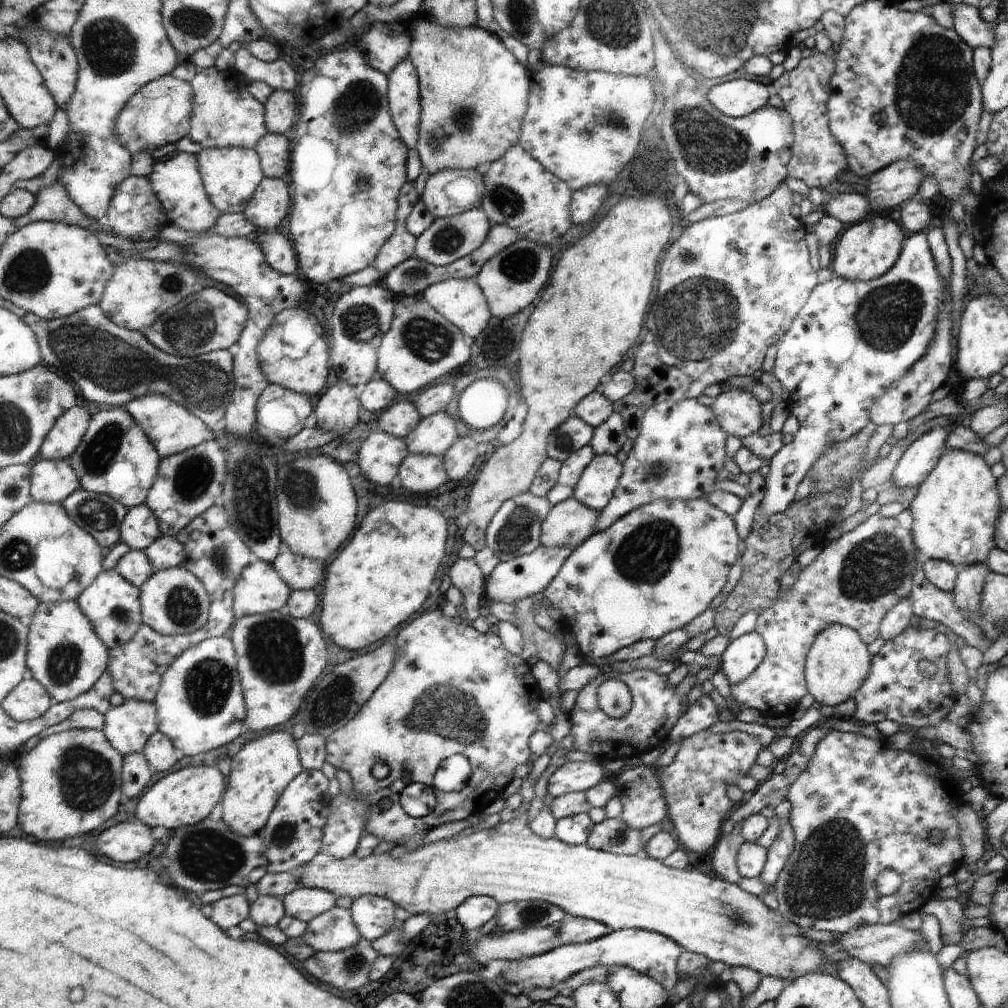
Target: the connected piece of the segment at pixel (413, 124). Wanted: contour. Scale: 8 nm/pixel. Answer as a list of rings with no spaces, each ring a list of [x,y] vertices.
[[[411,56],[389,76],[389,96],[391,96],[391,114],[395,118],[395,126],[403,140],[411,150],[419,146],[419,126],[421,126],[421,78],[419,70]]]

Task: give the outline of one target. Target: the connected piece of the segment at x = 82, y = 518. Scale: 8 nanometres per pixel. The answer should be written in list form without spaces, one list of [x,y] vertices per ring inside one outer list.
[[[79,488],[71,498],[63,502],[69,516],[89,534],[97,538],[97,542],[111,550],[113,546],[123,542],[123,524],[129,514],[129,508],[123,506],[113,496],[95,494]]]

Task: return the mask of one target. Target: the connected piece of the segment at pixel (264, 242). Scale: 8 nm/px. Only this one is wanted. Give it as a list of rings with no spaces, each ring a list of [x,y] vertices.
[[[277,230],[259,232],[255,236],[255,242],[259,242],[269,266],[279,270],[281,274],[291,276],[291,274],[301,272],[301,264],[297,264],[299,254],[295,254],[295,248],[285,234],[281,234]]]

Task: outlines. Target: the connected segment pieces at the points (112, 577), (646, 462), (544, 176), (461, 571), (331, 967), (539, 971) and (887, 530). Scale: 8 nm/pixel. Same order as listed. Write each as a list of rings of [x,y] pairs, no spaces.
[[[117,566],[111,570],[103,570],[95,584],[91,584],[81,596],[79,604],[87,618],[95,622],[95,628],[99,630],[99,636],[109,644],[113,650],[115,646],[121,646],[135,638],[139,628],[143,626],[143,602],[141,602],[143,590],[135,584],[131,584],[121,572],[117,572]]]
[[[695,400],[659,402],[645,410],[641,428],[623,462],[623,474],[611,502],[599,512],[595,532],[607,530],[619,518],[649,502],[693,502],[711,494],[717,472],[723,468],[727,432],[719,426],[711,408]]]
[[[511,146],[511,150],[507,150],[503,158],[483,168],[483,172],[487,192],[481,206],[485,208],[493,224],[497,226],[509,224],[511,228],[519,230],[523,238],[529,238],[545,246],[549,246],[549,242],[553,242],[571,226],[573,222],[569,220],[571,210],[567,210],[571,188],[565,186],[567,182],[557,180],[557,176],[551,170],[547,170],[547,166],[543,166],[537,158],[533,158],[533,154],[527,154],[521,146]]]
[[[459,560],[451,568],[451,582],[465,594],[465,610],[467,610],[467,622],[473,624],[473,620],[479,618],[479,608],[481,600],[487,594],[489,578],[487,574],[479,568],[479,562],[473,560]]]
[[[371,940],[347,950],[347,952],[319,952],[303,966],[321,982],[343,990],[357,990],[369,984],[369,974],[379,952],[371,946]]]
[[[617,930],[611,932],[603,938],[585,942],[585,944],[569,944],[569,946],[559,946],[549,954],[543,956],[535,956],[535,958],[527,958],[521,964],[515,964],[507,970],[501,972],[503,980],[515,986],[521,986],[523,990],[531,992],[531,990],[539,990],[539,988],[551,988],[559,982],[565,982],[567,978],[571,978],[573,974],[579,974],[583,970],[589,968],[607,968],[607,966],[621,966],[621,968],[633,968],[641,974],[649,974],[651,978],[655,978],[655,982],[659,982],[663,986],[663,990],[667,992],[667,1000],[669,1006],[675,1006],[677,1002],[681,1002],[677,998],[677,982],[679,982],[679,956],[683,954],[683,948],[679,944],[675,944],[671,938],[657,934],[657,932],[647,932],[647,930]]]
[[[875,514],[869,520],[865,520],[863,524],[859,524],[857,528],[853,528],[851,532],[843,534],[837,542],[823,546],[821,554],[817,554],[817,558],[809,566],[801,568],[801,572],[797,574],[791,588],[781,590],[777,594],[775,602],[771,602],[771,606],[767,610],[757,614],[755,632],[763,638],[765,648],[767,648],[763,662],[759,662],[759,668],[753,674],[749,674],[749,678],[745,678],[743,682],[729,684],[729,696],[741,708],[753,708],[763,718],[783,716],[783,718],[793,720],[793,714],[797,712],[797,702],[805,694],[809,694],[807,684],[805,684],[805,660],[807,660],[807,654],[809,654],[809,648],[811,648],[815,636],[825,626],[841,624],[841,626],[849,626],[853,630],[857,630],[861,640],[865,644],[871,644],[877,638],[879,618],[885,618],[885,614],[891,608],[895,608],[899,602],[905,602],[911,596],[915,572],[919,570],[921,560],[925,560],[925,556],[919,554],[915,540],[913,540],[913,532],[905,530],[895,520],[895,516],[879,518]]]

